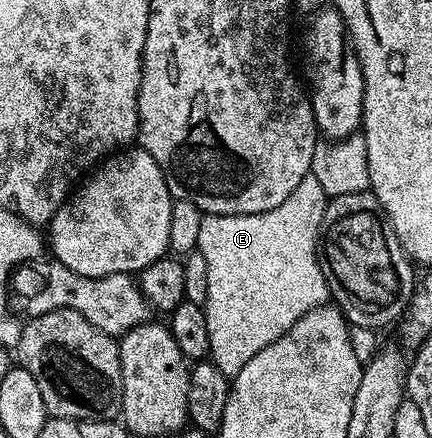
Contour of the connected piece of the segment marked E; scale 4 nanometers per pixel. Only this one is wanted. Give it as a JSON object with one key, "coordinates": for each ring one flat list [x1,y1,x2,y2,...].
{"coordinates":[[307,173,290,191,286,203,278,203,265,213,213,213,205,216,202,228,198,230,196,249,206,259,206,303,203,305,206,315,206,328,210,331,208,348,212,364,229,379,238,375,242,367,262,347,270,347,274,339,286,335,302,315,314,311,320,305,327,305,330,294,326,279,322,279,320,263,316,260,316,240,320,238,322,215,329,202,328,196,314,175]]}

